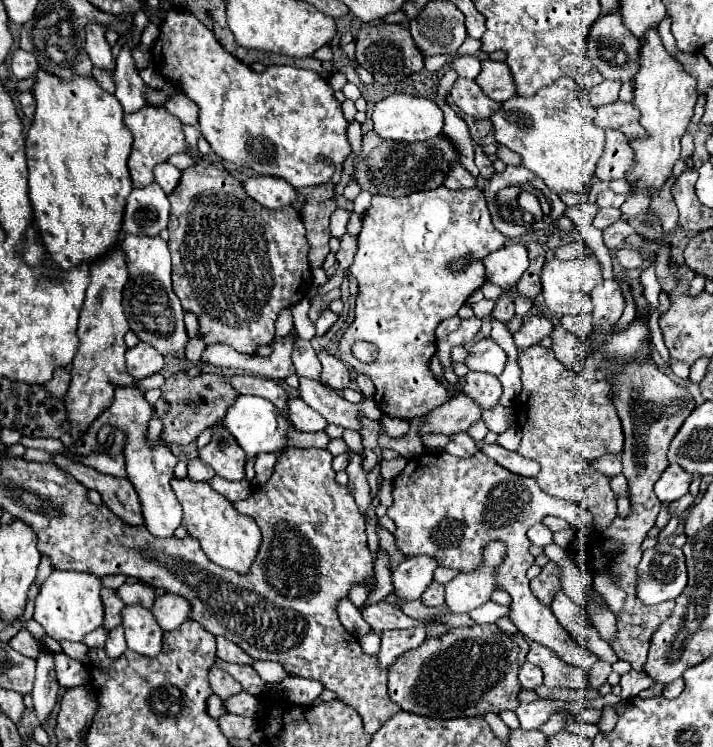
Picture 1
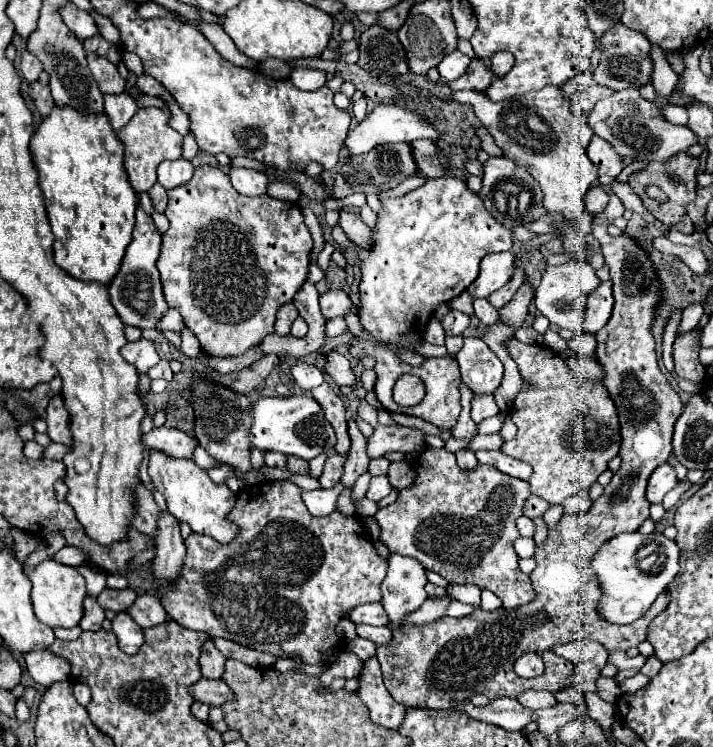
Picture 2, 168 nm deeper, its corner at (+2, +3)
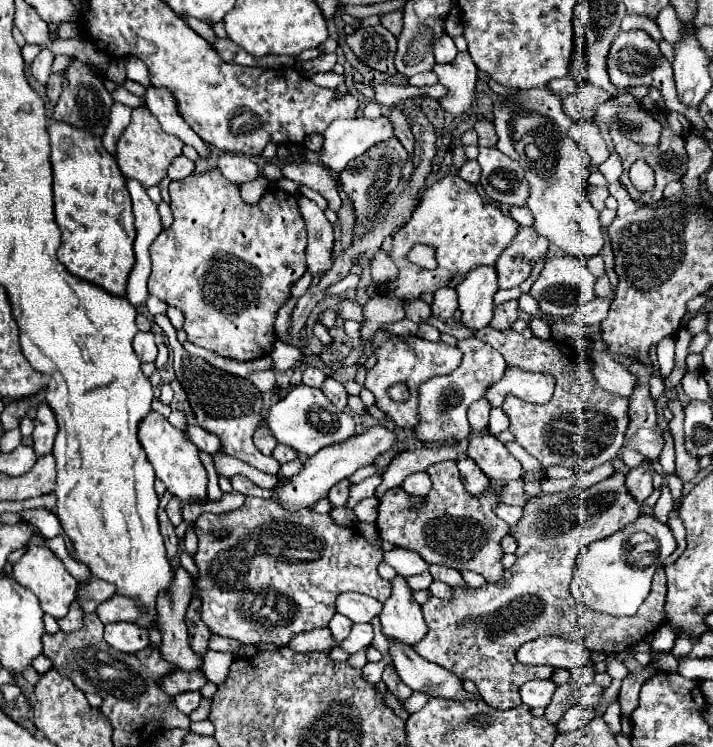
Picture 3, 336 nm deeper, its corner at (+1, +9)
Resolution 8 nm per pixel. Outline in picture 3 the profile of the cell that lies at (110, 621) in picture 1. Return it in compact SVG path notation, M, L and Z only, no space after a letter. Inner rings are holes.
M74 601L68 615L64 619L58 619L58 625L62 631L78 631L82 627L82 617L84 617L84 613L80 609L80 603Z

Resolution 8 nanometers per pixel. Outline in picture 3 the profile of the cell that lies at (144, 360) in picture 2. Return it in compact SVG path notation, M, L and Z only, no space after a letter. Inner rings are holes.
M138 331L136 337L134 337L134 351L142 361L154 363L156 355L158 355L158 349L156 349L156 343L154 343L154 333Z

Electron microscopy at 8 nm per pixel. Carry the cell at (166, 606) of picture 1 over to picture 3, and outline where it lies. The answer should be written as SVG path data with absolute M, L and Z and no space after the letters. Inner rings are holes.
M112 595L108 601L98 605L96 615L106 625L106 623L116 623L116 621L136 621L136 615L142 615L142 611L136 607L134 599Z

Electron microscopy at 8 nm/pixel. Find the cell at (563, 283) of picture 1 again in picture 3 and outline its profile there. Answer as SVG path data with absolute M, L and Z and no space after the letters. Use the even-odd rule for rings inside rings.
M562 255L562 257L546 259L544 269L540 271L538 279L530 289L530 295L538 301L540 311L544 311L546 315L570 317L572 311L576 311L576 307L594 299L594 283L596 283L596 277L588 271L586 261L570 255Z

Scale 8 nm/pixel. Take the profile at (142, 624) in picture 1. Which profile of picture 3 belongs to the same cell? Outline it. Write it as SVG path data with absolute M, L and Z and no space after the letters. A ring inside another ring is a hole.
M110 623L104 629L104 639L122 653L136 653L148 647L148 629L134 623Z

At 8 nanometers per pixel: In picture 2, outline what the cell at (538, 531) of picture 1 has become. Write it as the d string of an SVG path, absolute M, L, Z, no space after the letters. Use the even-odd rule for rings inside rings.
M525 515L517 519L517 529L519 529L521 537L533 537L535 535L535 523Z

